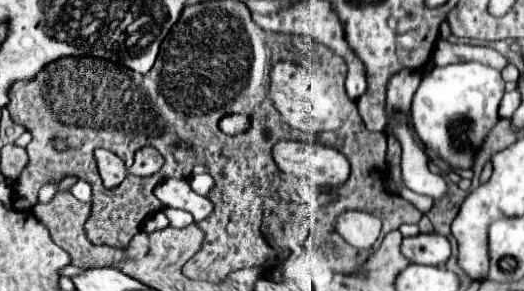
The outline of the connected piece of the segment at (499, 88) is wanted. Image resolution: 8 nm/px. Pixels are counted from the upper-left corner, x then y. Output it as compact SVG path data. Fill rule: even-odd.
M462 62L462 64L450 64L450 66L436 66L428 72L428 76L422 78L414 98L412 98L412 126L420 140L438 152L440 160L444 160L452 168L472 168L472 158L476 150L480 148L484 136L490 132L490 128L498 122L498 104L504 96L504 80L502 74L494 68L486 68L478 62Z

